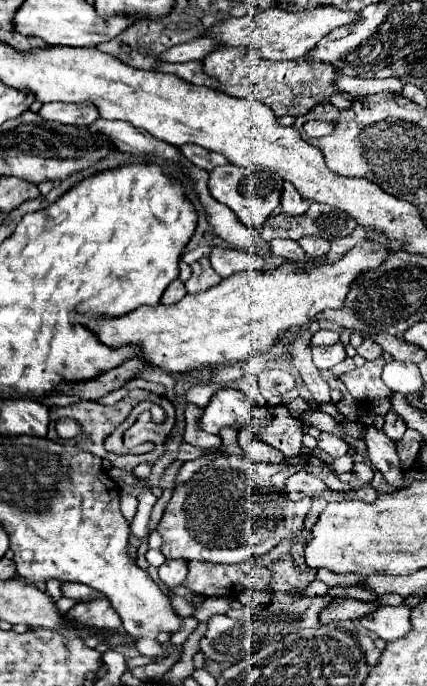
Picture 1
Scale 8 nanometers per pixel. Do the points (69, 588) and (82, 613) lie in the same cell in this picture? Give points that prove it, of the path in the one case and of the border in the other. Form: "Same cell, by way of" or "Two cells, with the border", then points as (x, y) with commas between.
Two cells, with the border (77, 602), (93, 601), (96, 599), (104, 598), (105, 596)

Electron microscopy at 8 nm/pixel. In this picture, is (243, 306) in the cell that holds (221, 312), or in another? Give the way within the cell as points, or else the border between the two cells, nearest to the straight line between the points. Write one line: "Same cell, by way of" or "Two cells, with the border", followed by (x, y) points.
Same cell, by way of (231, 304)

